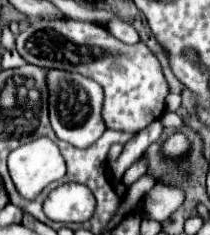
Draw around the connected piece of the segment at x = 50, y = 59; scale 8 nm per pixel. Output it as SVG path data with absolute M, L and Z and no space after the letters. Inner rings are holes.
M74 19L60 23L32 21L30 27L16 37L16 51L32 65L74 71L94 79L104 89L102 117L108 129L138 133L164 113L168 83L160 61L142 41L136 45L122 43L98 23Z

